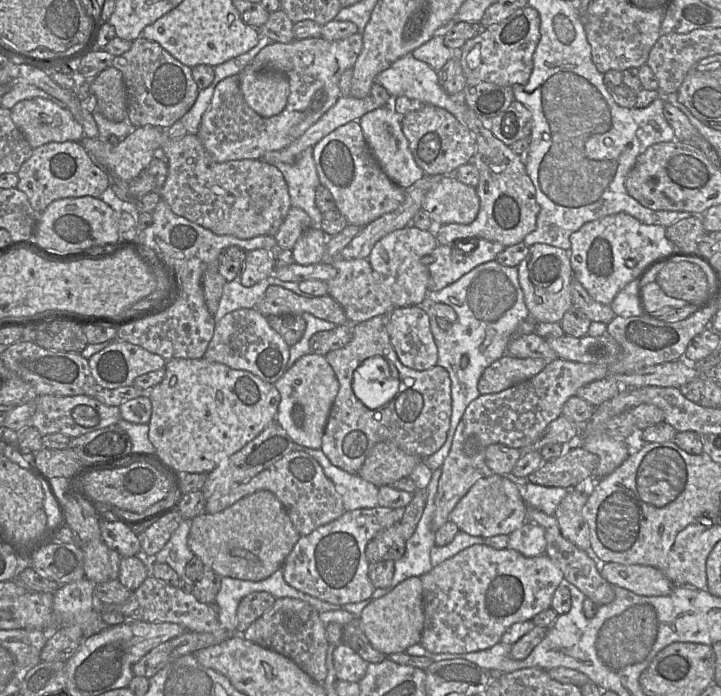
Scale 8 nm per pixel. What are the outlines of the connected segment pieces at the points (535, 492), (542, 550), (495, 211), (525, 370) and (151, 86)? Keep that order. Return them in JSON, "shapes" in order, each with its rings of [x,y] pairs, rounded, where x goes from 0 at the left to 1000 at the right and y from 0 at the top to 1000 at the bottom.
{"shapes":[[[[710,680],[700,682],[707,691],[730,695],[727,720],[731,728],[745,731],[759,740],[768,740],[774,726],[791,703],[778,700],[756,700],[732,691],[731,687],[717,685]]],[[[728,750],[706,769],[705,789],[714,790],[728,800],[745,800],[757,795],[756,764],[752,757]]],[[[655,157],[645,158],[642,178],[660,200],[660,220],[655,234],[664,247],[664,263],[660,269],[666,286],[664,306],[652,322],[624,320],[605,325],[602,333],[607,351],[631,353],[635,346],[645,343],[671,343],[706,355],[725,348],[743,329],[749,303],[742,267],[731,249],[727,227],[688,198]]],[[[702,507],[670,533],[663,549],[664,565],[673,568],[696,563],[739,543],[757,523],[753,516],[721,514]]],[[[200,53],[190,55],[176,75],[161,80],[157,96],[171,108],[178,171],[189,184],[202,180],[236,184],[266,155],[275,139],[266,98],[252,92],[218,60]]]]}

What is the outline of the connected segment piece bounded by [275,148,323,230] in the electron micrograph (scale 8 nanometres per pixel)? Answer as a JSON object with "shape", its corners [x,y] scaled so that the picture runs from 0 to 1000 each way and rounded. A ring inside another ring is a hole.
{"shape":[[[434,213],[420,217],[408,236],[381,234],[393,250],[406,297],[422,302],[433,318],[433,326],[445,329],[447,305],[437,293],[438,272],[444,266]]]}

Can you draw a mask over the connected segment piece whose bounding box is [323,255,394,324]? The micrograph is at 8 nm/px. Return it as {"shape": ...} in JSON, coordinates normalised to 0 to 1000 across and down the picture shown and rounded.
{"shape":[[[470,366],[448,378],[458,378],[467,388],[466,397],[454,405],[455,422],[474,440],[484,464],[502,464],[524,453],[540,451],[546,444],[510,372],[476,372]]]}

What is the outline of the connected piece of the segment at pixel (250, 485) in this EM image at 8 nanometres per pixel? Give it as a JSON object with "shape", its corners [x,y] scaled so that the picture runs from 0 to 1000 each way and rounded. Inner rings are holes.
{"shape":[[[406,648],[395,654],[344,691],[327,697],[302,718],[286,720],[284,736],[302,737],[361,704],[374,705],[386,716],[416,770],[430,767],[442,756],[460,750],[479,736],[474,714],[460,691],[452,685],[445,668],[422,648]]]}

